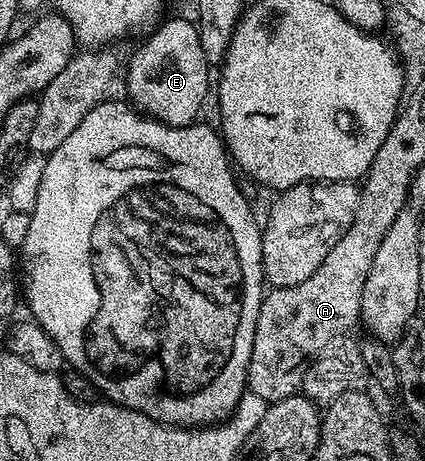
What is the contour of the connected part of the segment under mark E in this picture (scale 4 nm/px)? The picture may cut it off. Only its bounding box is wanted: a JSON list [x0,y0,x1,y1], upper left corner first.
[124,18,212,127]

